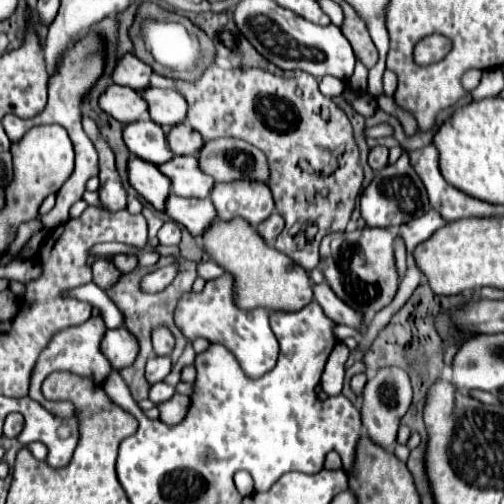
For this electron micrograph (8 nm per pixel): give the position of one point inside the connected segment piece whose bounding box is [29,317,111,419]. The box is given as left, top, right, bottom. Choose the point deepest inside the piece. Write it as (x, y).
(78, 349)

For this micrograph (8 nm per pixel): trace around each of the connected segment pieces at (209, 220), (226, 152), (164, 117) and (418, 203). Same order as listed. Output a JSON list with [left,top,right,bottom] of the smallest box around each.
[[167,195,219,237],[199,139,269,183],[143,87,187,131],[361,151,431,227]]

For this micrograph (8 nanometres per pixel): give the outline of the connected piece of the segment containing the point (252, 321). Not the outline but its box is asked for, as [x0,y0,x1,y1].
[175,273,279,377]

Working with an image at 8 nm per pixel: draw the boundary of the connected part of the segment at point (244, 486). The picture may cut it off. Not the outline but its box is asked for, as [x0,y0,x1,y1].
[235,471,253,497]

